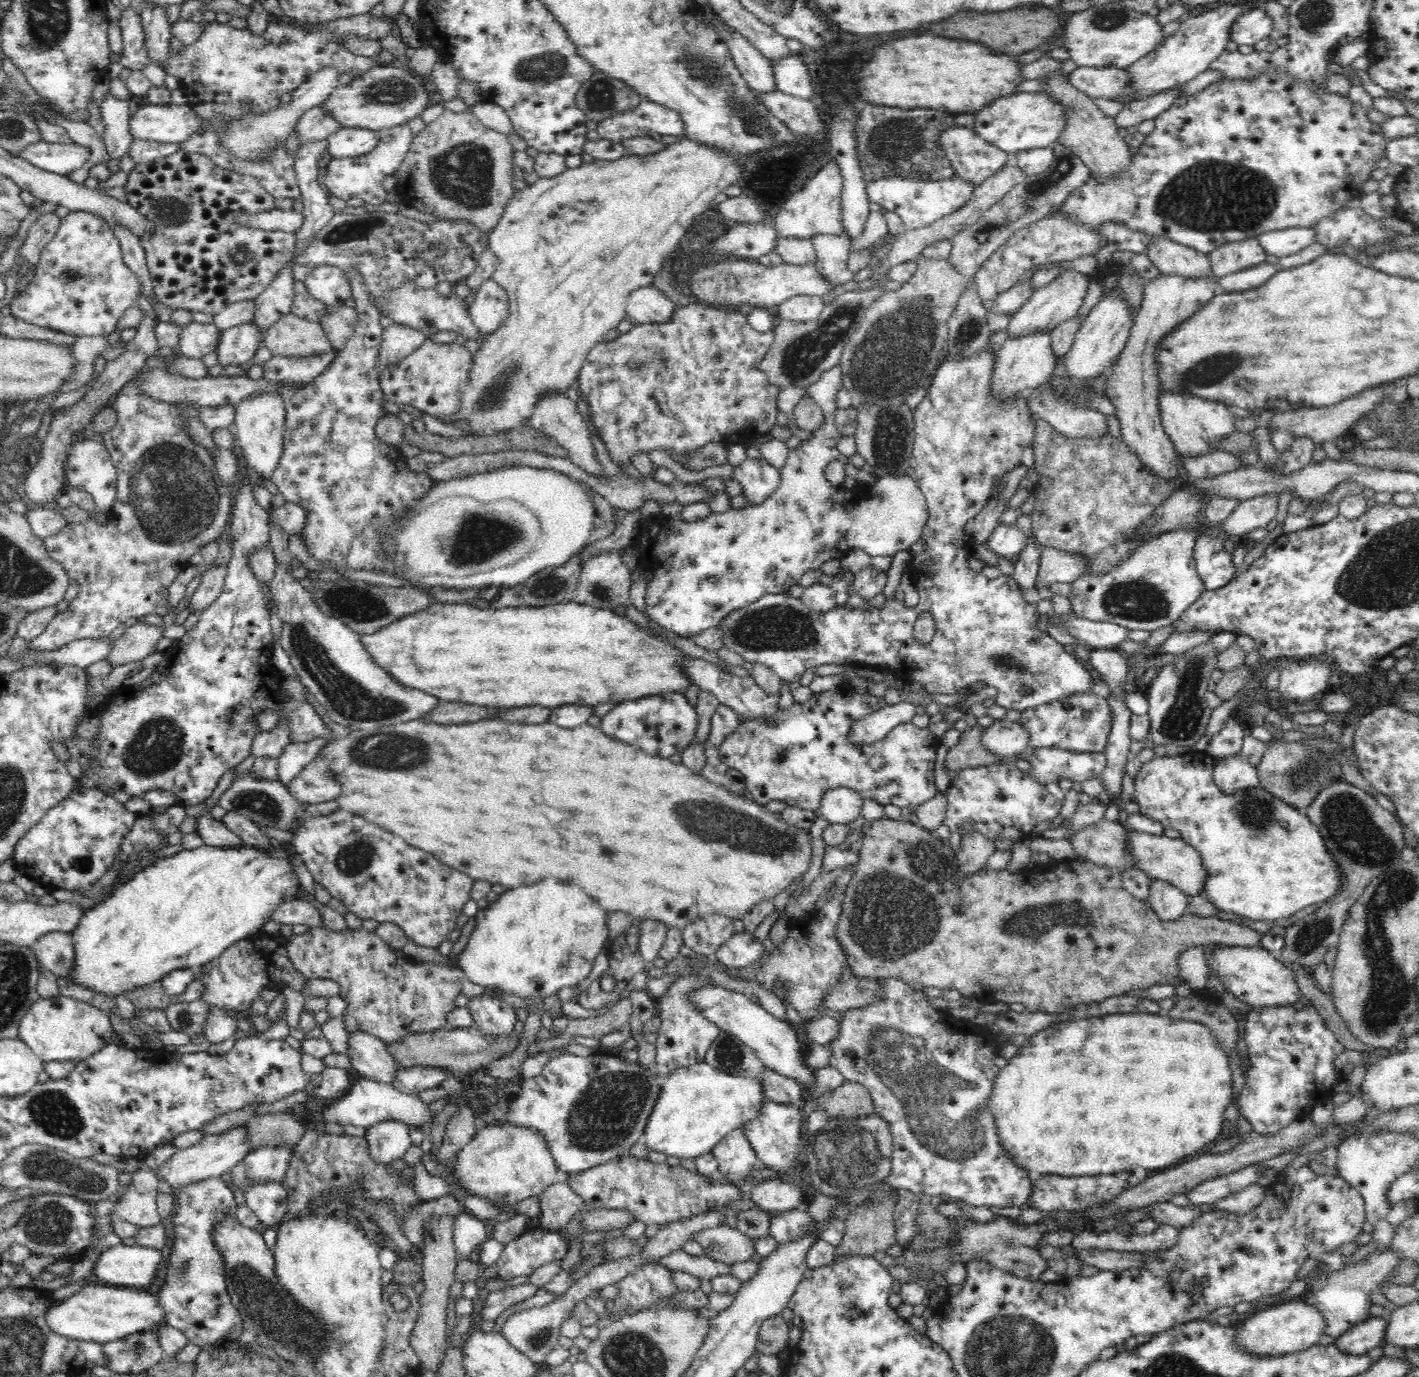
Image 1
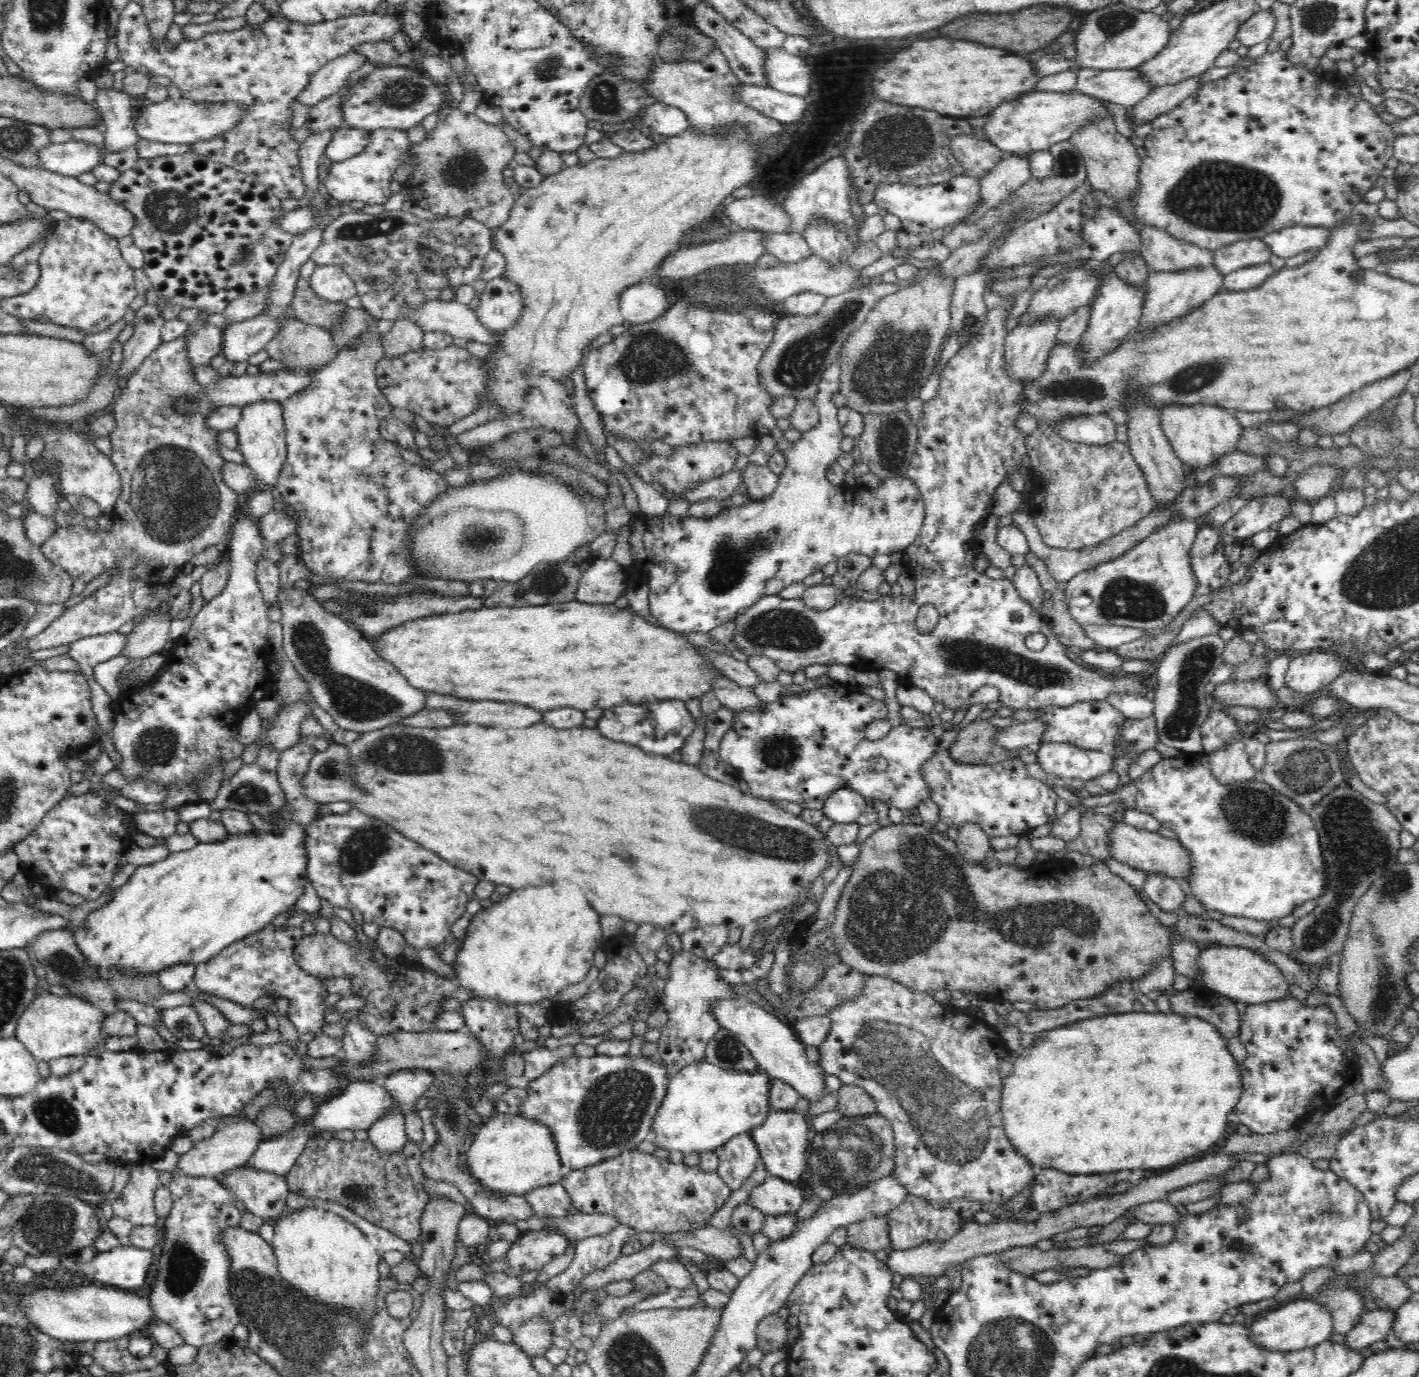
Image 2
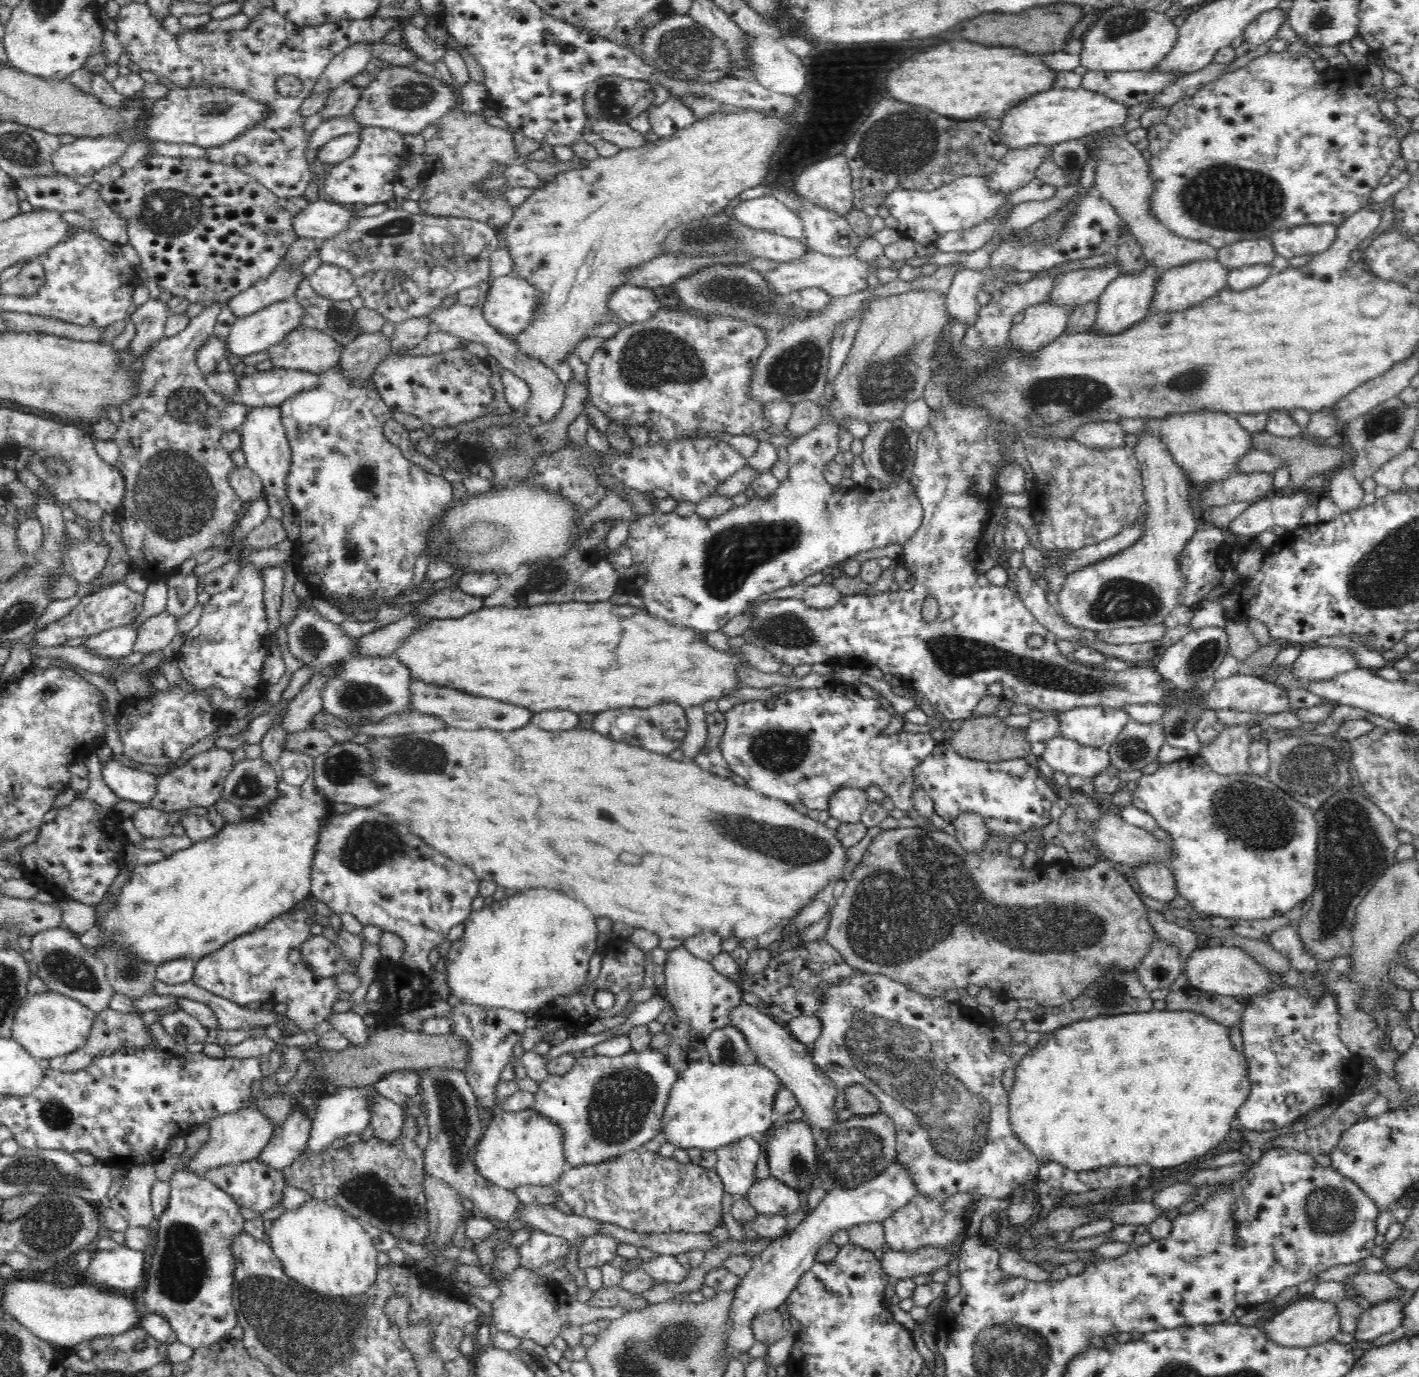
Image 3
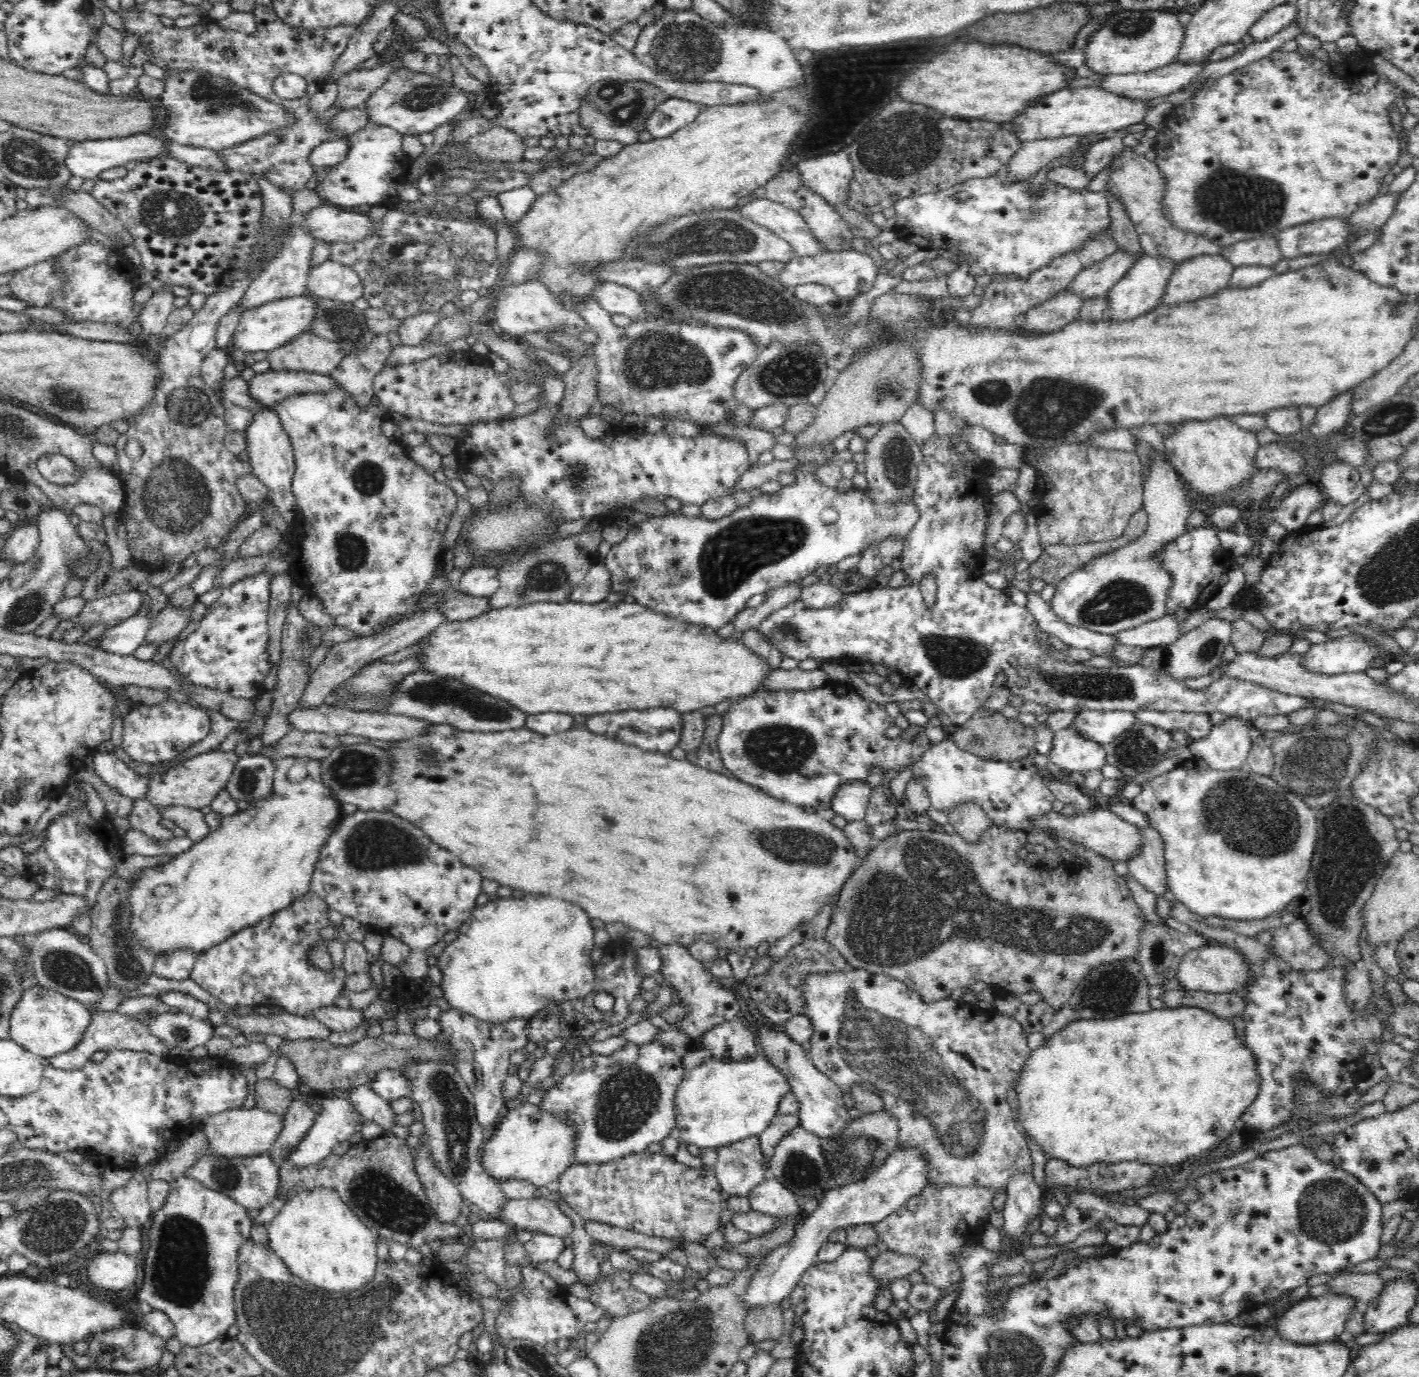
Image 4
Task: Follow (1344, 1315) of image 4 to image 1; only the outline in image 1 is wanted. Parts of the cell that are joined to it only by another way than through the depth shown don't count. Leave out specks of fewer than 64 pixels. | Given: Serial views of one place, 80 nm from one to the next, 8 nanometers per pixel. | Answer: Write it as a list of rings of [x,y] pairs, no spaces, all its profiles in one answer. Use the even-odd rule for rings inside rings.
[[[1304,1298],[1299,1301],[1287,1300],[1281,1305],[1254,1312],[1253,1316],[1239,1327],[1237,1340],[1242,1350],[1261,1356],[1282,1356],[1318,1344],[1325,1334],[1326,1325],[1324,1315],[1315,1306],[1308,1304]]]

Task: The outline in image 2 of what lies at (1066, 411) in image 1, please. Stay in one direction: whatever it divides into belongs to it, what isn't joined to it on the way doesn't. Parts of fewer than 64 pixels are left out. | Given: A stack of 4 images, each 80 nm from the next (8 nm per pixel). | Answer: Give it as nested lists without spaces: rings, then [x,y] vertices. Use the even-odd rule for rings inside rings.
[[[1097,414],[1062,421],[1056,432],[1074,443],[1108,446],[1117,441],[1116,426],[1110,415]]]

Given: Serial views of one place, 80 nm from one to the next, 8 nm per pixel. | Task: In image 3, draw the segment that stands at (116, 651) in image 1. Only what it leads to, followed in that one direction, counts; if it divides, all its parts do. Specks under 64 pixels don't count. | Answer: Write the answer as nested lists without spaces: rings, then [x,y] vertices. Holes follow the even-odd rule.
[[[167,610],[148,618],[137,628],[137,641],[133,652],[150,654],[166,648],[178,634],[180,618],[172,616]]]

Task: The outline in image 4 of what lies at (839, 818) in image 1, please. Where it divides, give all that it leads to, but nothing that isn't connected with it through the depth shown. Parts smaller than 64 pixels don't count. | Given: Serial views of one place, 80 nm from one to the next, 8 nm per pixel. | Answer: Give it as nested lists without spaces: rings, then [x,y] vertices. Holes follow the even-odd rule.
[[[846,780],[846,783],[841,784],[841,787],[836,791],[835,797],[831,800],[831,809],[834,810],[837,815],[844,816],[848,822],[865,820],[865,814],[872,791],[873,788],[870,787],[866,780]]]

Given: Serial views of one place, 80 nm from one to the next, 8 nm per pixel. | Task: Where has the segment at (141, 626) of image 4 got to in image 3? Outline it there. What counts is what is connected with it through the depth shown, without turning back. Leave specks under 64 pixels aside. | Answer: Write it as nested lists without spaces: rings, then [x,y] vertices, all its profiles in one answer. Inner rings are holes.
[[[134,622],[126,626],[118,626],[91,636],[85,645],[94,653],[102,656],[123,658],[133,652],[137,641],[137,628]]]

